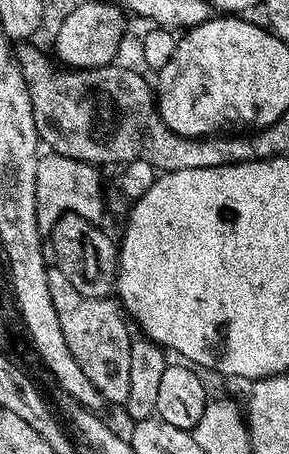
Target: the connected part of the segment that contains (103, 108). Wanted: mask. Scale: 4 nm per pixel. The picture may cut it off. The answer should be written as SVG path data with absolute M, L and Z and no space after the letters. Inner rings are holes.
M28 46L17 49L16 59L22 68L26 85L30 87L38 138L45 147L46 144L50 147L47 149L53 150L57 155L76 158L95 166L125 166L139 160L150 163L162 174L176 170L204 170L229 164L247 164L259 155L257 142L245 140L242 136L215 134L209 138L191 138L176 134L158 115L156 92L151 81L149 84L140 73L133 72L130 68L118 68L117 63L107 64L104 68L67 68L59 66L53 59L50 61L38 48L24 47Z

